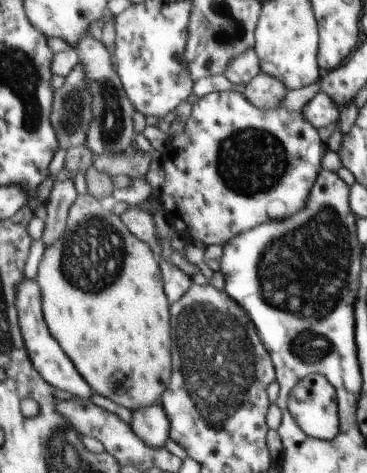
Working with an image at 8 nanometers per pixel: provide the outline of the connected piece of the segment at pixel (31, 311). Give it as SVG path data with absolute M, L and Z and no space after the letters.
M25 278L23 282L20 282L16 305L23 338L26 342L31 360L34 362L34 367L42 374L43 378L54 387L69 392L69 394L73 394L73 396L77 396L81 401L91 401L91 385L81 376L81 373L77 370L71 358L67 356L67 353L51 334L44 315L43 291L37 279Z

